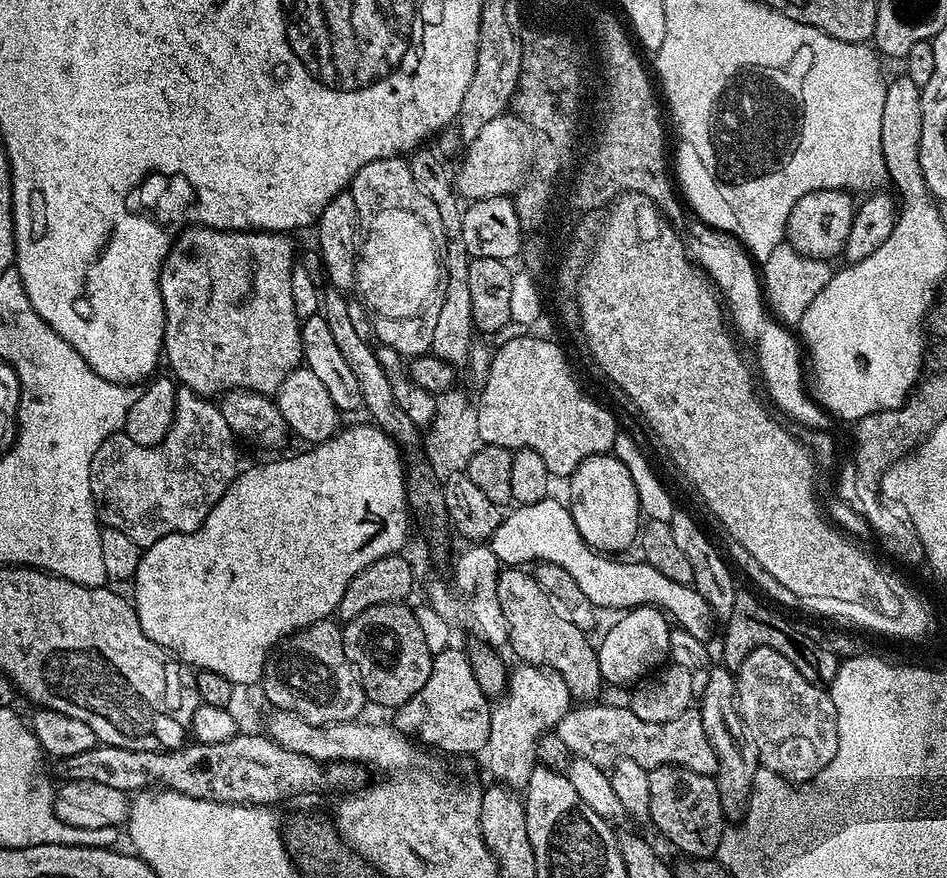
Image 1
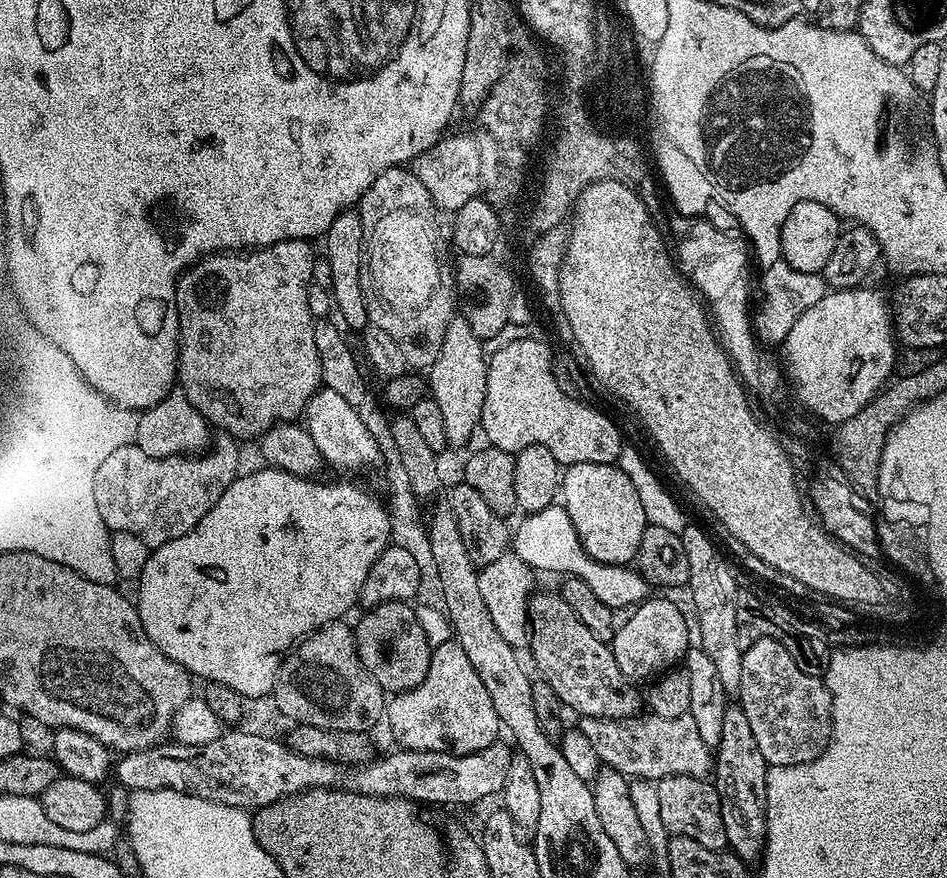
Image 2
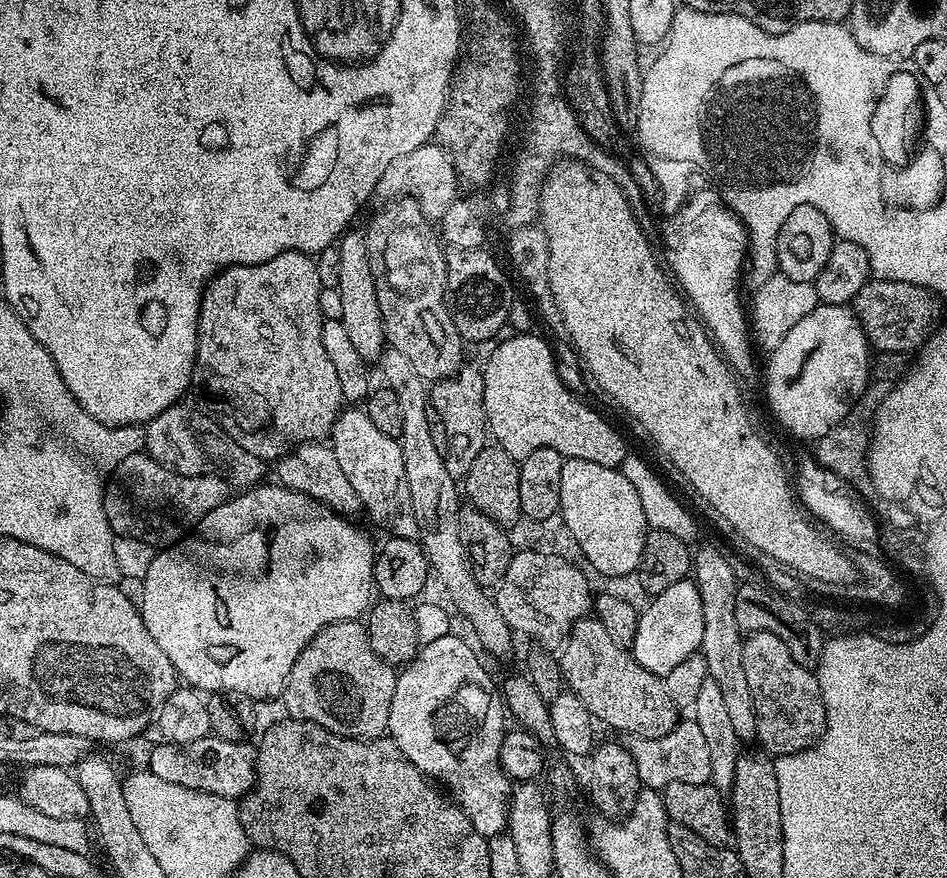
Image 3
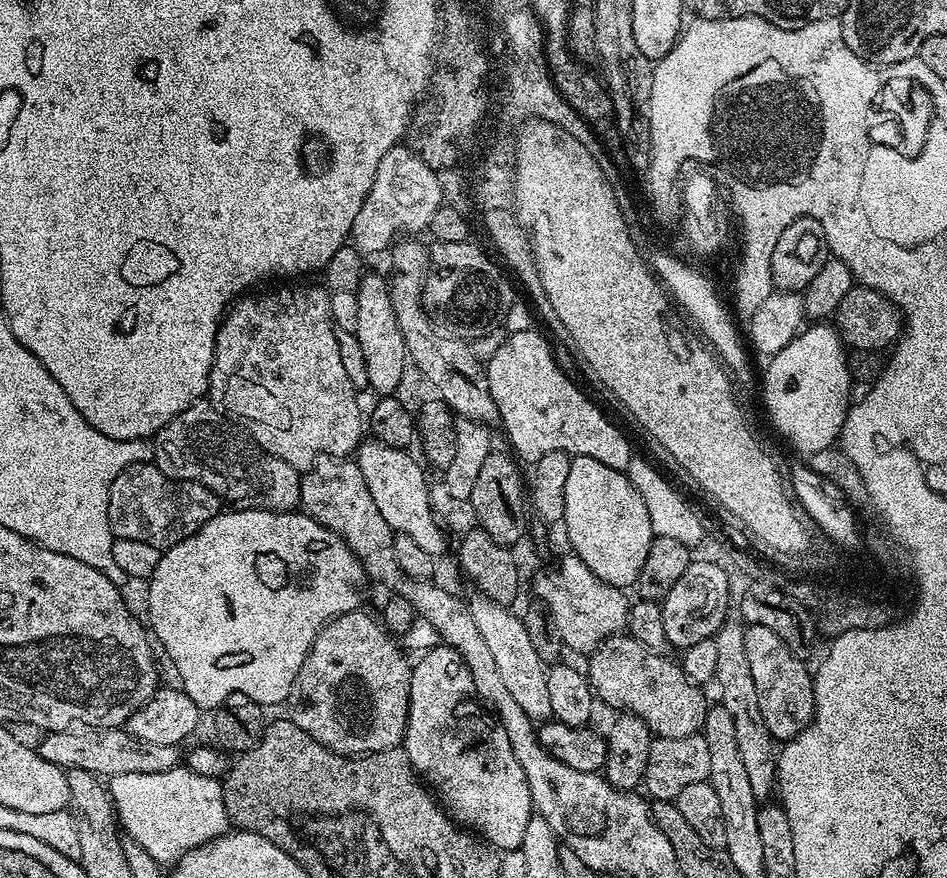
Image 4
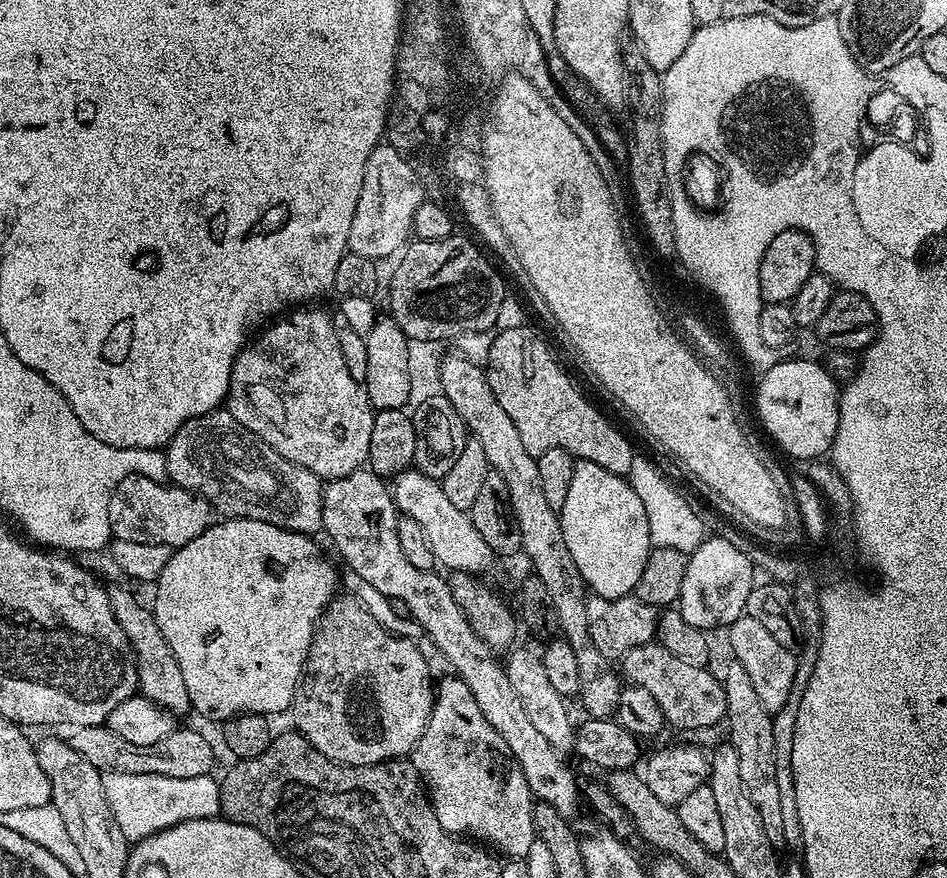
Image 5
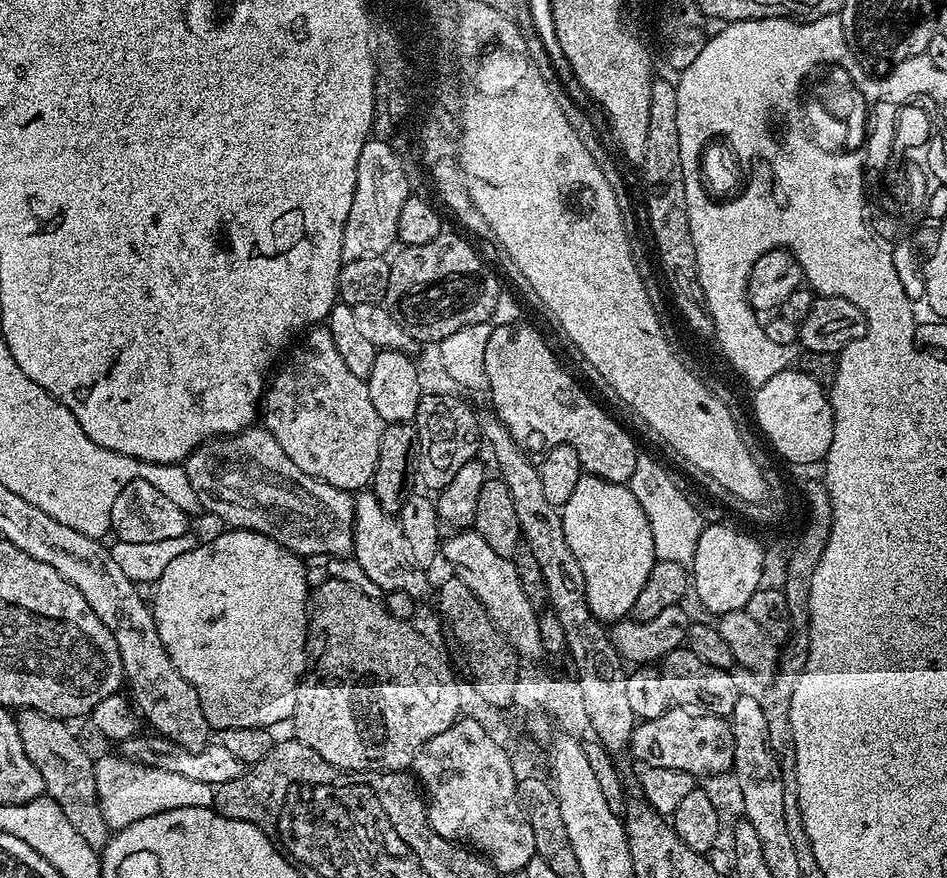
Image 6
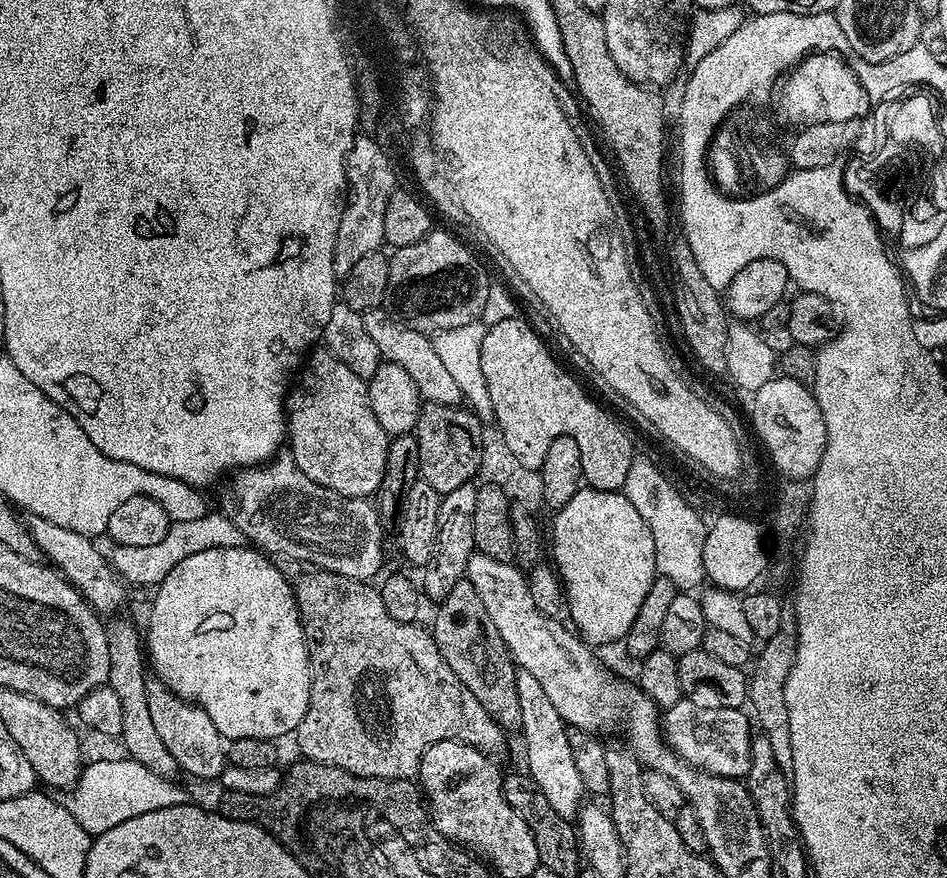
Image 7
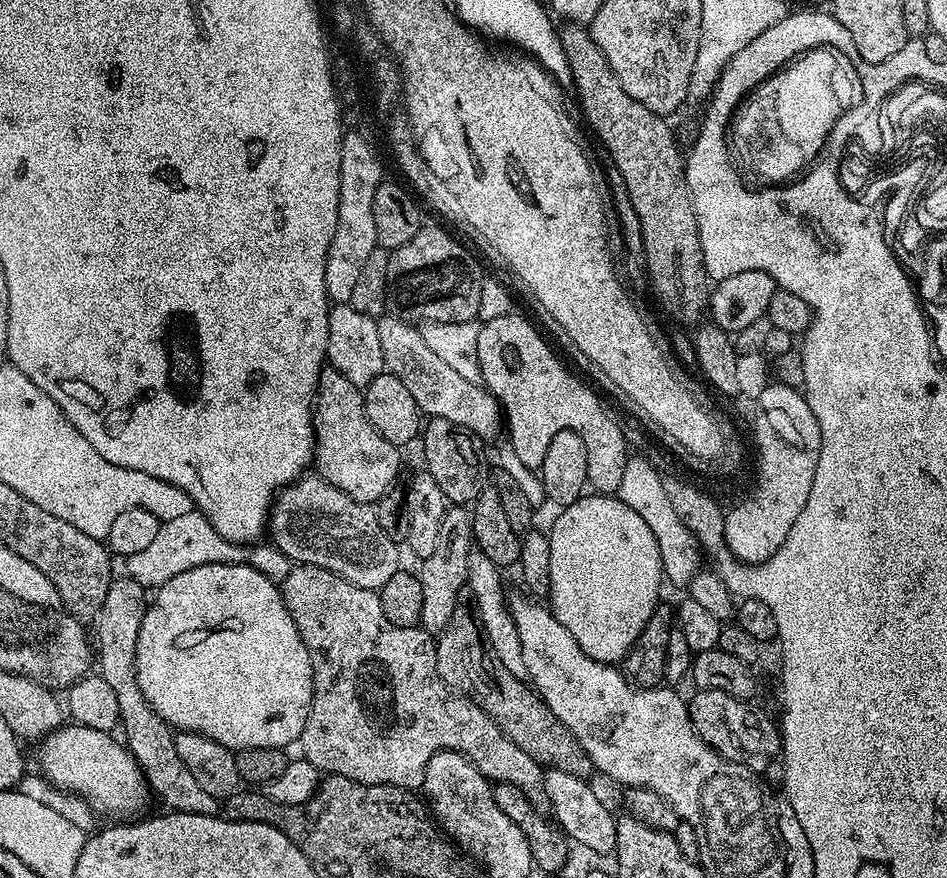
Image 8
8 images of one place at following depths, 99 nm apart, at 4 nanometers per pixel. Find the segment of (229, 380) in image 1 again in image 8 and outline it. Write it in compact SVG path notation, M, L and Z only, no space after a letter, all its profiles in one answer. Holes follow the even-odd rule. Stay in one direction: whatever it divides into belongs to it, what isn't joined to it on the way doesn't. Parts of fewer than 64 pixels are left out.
M331 366L320 373L320 387L316 390L314 405L314 427L315 475L363 504L375 505L377 500L393 491L392 483L400 472L401 449L386 442L386 438L374 430L374 422L366 418L362 389Z

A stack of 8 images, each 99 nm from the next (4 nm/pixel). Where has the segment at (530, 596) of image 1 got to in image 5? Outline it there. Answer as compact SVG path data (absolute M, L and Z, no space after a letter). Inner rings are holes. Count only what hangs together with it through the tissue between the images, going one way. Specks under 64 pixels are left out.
M659 642L643 644L630 650L619 661L619 671L628 684L642 686L662 710L665 721L676 728L712 728L728 715L726 690L721 677L716 676L703 664L682 662L674 658Z

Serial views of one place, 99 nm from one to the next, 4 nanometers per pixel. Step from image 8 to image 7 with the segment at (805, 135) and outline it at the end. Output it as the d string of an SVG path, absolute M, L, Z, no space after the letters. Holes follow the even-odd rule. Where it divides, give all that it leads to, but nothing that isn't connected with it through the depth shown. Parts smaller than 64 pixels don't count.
M813 52L804 57L783 77L779 85L780 97L774 100L774 108L788 124L807 126L820 123L856 122L859 116L870 112L870 92L860 85L854 73L848 72L845 57L838 52Z

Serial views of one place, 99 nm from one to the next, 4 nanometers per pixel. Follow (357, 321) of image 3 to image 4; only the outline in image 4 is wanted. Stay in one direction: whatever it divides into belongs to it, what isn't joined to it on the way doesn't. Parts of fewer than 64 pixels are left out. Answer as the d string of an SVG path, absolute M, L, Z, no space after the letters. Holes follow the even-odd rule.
M372 270L365 271L355 293L358 306L355 333L358 346L362 346L362 354L366 358L368 388L376 391L376 394L394 394L403 380L403 370L410 361L404 335L402 330L398 330L398 318L394 318L394 302L390 302L388 280Z

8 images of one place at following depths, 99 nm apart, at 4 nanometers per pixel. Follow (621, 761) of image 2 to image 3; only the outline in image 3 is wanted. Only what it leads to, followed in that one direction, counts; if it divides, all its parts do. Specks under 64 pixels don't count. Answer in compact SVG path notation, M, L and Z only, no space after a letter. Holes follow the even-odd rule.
M681 719L670 730L670 734L662 734L662 738L636 738L631 741L630 751L634 758L634 766L638 766L638 778L646 788L663 790L670 782L694 782L707 784L711 781L710 749L702 729L696 725L695 719Z

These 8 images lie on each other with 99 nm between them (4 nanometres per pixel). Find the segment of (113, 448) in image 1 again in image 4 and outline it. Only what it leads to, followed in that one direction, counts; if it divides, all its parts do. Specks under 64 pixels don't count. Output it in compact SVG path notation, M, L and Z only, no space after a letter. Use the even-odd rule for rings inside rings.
M152 462L132 464L122 470L108 491L108 517L113 537L117 540L131 538L134 542L146 542L146 546L161 550L190 538L190 534L206 526L206 522L210 522L210 518L221 510L222 501L206 490L206 486L170 478Z

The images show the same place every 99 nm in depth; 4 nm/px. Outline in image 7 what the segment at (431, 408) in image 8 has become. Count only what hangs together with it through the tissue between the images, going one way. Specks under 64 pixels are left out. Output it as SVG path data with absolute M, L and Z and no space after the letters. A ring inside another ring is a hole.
M387 307L371 308L363 313L366 322L366 331L373 342L378 342L381 357L387 363L402 366L410 378L414 378L414 386L418 386L421 397L430 404L455 404L459 405L462 395L458 383L454 382L453 375L445 369L441 359L435 353L431 339L425 333L406 328L402 321L397 320Z

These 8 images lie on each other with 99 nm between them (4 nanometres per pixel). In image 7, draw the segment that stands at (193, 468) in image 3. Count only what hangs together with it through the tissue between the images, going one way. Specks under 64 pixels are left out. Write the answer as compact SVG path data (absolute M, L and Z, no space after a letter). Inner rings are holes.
M284 450L272 457L267 464L254 464L251 468L241 468L231 473L228 484L228 493L224 496L224 505L222 511L224 515L231 518L234 526L238 526L238 530L242 530L245 541L249 545L255 546L257 549L263 550L268 554L279 554L289 556L290 558L298 558L303 560L305 565L315 566L317 569L325 572L333 572L334 574L342 574L346 578L354 578L355 580L371 581L371 576L379 577L381 575L380 567L384 564L384 535L386 529L380 522L380 516L376 513L375 507L367 499L350 498L338 494L334 490L330 490L326 486L318 486L318 482L314 482L310 478L306 478L306 474L302 474L302 470L298 470L298 466L294 462L291 451Z

